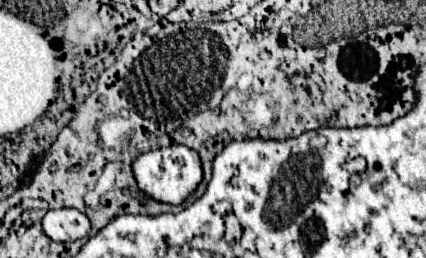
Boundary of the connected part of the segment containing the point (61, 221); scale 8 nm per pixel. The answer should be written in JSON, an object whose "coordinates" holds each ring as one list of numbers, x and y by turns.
{"coordinates":[[73,208,49,210,41,220,45,236,55,242,73,242,89,234,89,220,83,212]]}

